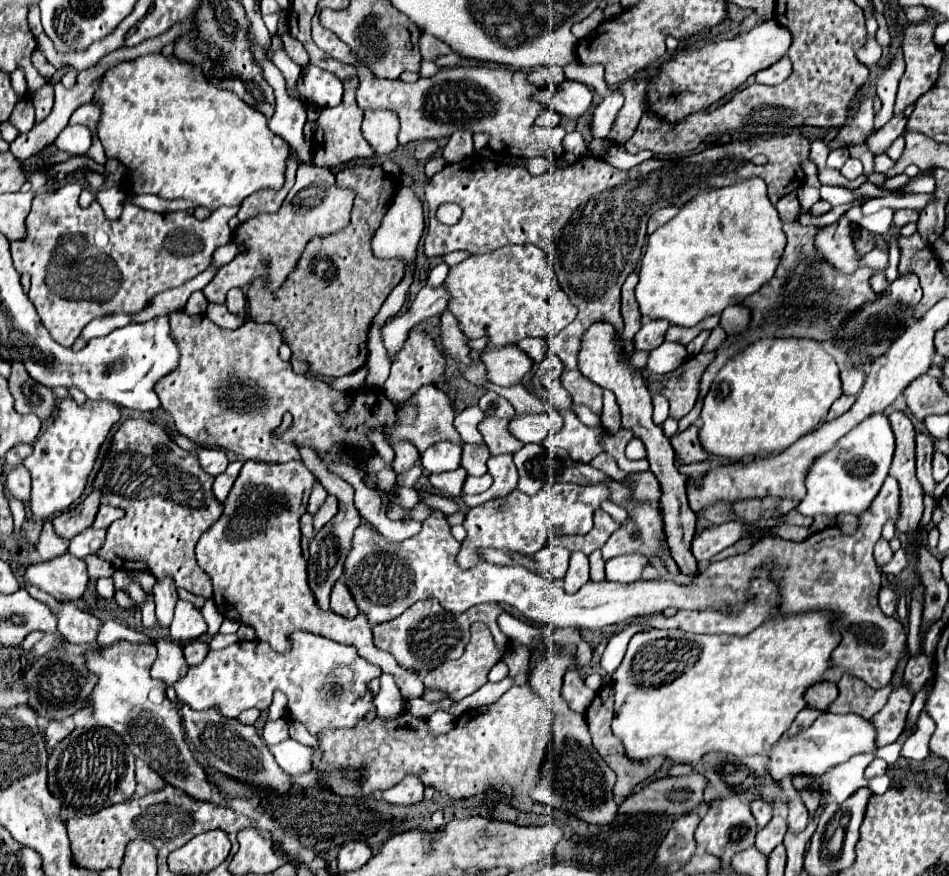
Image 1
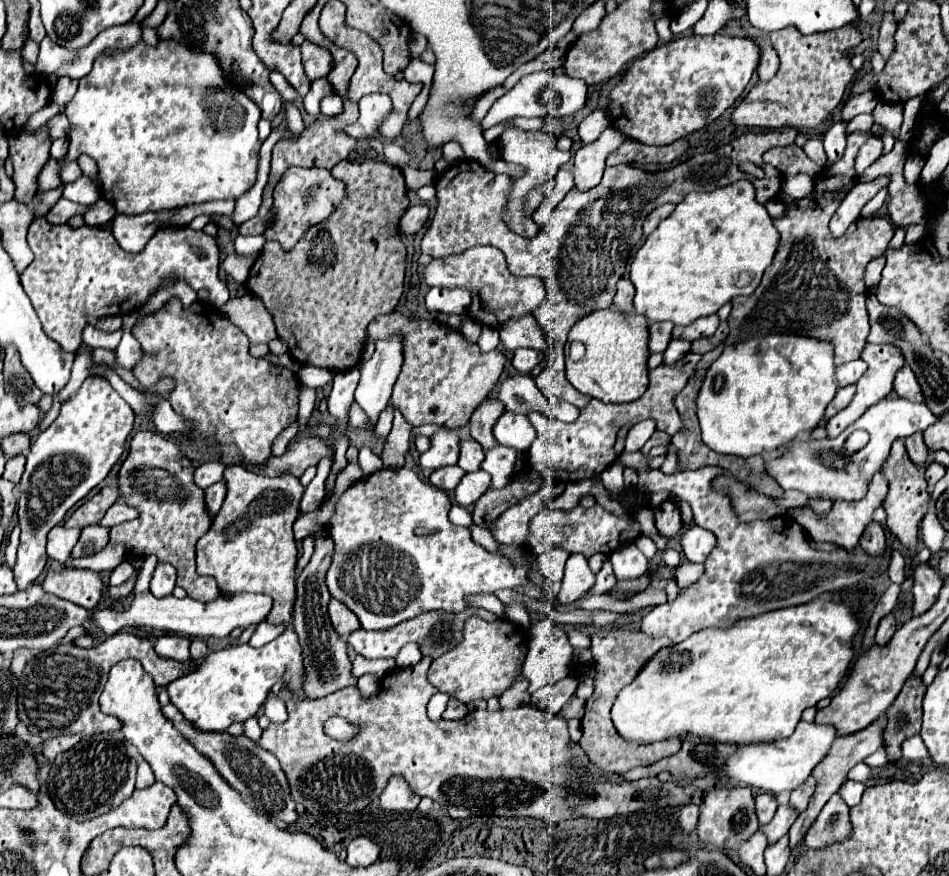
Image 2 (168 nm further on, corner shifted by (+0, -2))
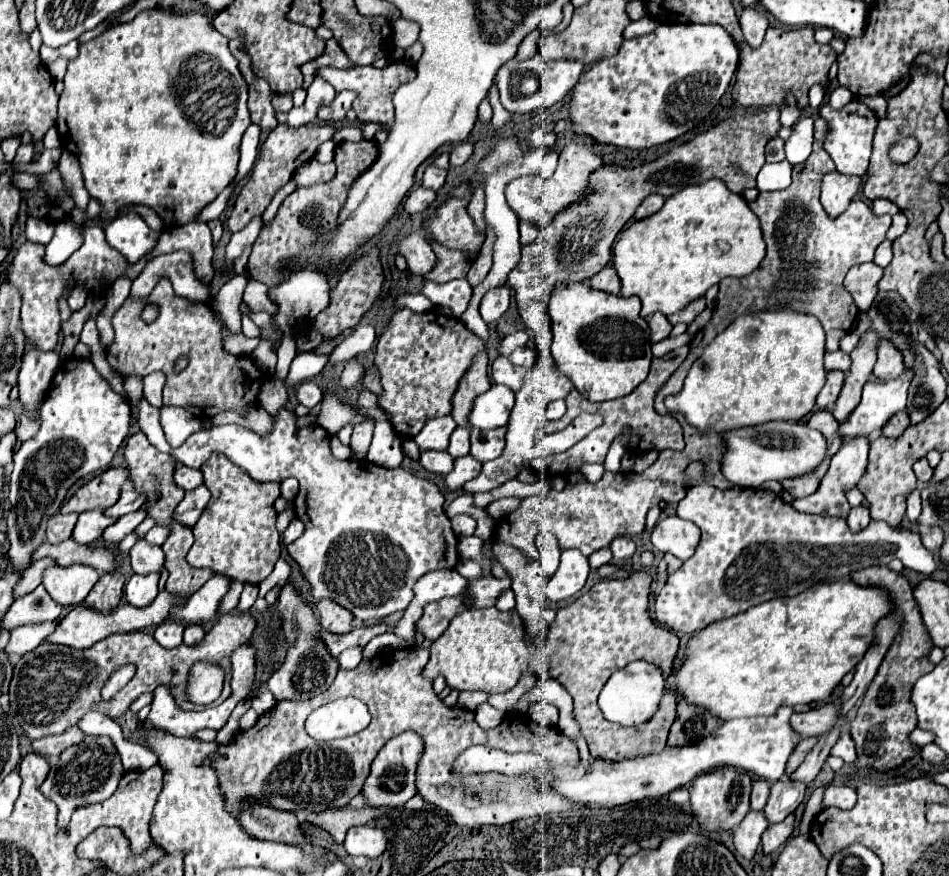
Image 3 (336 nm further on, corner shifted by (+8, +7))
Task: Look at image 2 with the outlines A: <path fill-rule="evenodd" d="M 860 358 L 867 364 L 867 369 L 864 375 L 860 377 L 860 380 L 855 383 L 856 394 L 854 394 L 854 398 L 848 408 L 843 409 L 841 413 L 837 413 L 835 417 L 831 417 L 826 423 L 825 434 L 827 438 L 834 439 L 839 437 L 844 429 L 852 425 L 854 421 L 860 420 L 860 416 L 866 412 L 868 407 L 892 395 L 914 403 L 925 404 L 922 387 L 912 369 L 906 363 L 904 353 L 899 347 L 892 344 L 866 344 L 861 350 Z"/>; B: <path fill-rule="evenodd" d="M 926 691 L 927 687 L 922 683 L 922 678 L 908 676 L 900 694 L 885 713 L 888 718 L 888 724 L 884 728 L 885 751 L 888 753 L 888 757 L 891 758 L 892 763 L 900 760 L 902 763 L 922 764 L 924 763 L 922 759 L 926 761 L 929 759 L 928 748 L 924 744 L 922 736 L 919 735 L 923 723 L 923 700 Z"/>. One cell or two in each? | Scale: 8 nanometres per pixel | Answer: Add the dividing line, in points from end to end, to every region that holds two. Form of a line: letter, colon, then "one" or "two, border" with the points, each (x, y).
A: two, border (907, 365), (894, 377), (892, 384), (894, 394)
B: two, border (918, 734), (908, 737), (900, 745), (900, 759)

